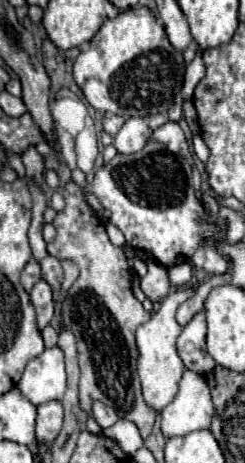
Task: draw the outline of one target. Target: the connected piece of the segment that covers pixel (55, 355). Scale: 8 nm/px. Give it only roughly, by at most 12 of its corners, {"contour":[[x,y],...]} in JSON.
{"contour":[[63,351],[33,357],[17,389],[41,405],[65,393]]}

